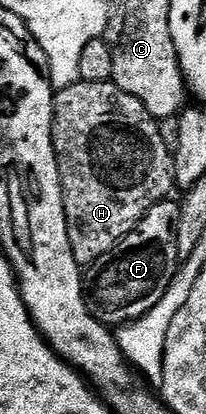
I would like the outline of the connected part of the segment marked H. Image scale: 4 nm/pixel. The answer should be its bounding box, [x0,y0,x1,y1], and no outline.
[52,81,175,269]

